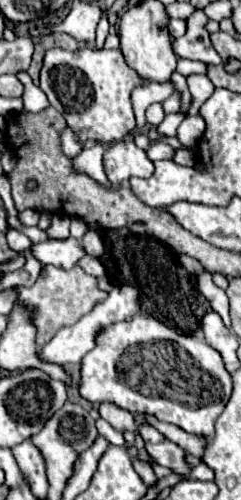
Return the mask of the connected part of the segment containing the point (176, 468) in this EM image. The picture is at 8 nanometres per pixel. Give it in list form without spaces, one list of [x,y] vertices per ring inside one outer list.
[[[168,439],[162,443],[156,443],[156,445],[146,443],[146,451],[158,465],[168,467],[172,473],[184,475],[190,471],[190,465],[186,461],[186,451],[182,451],[176,443],[172,443]]]

